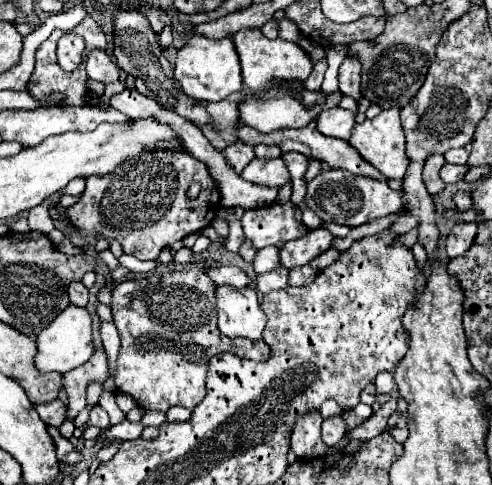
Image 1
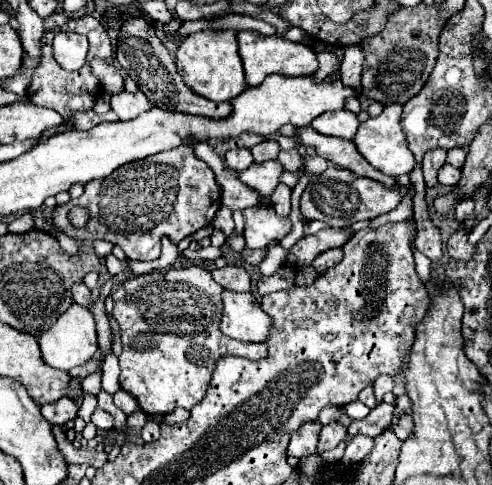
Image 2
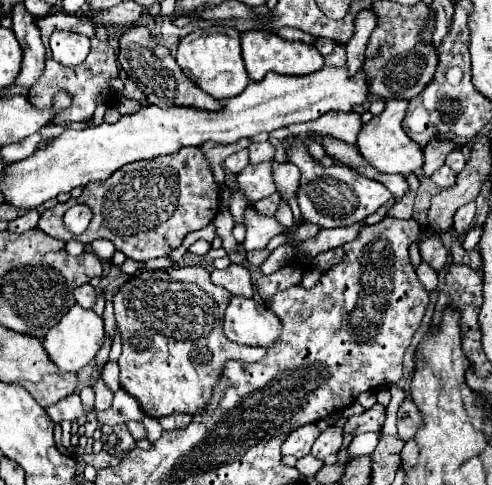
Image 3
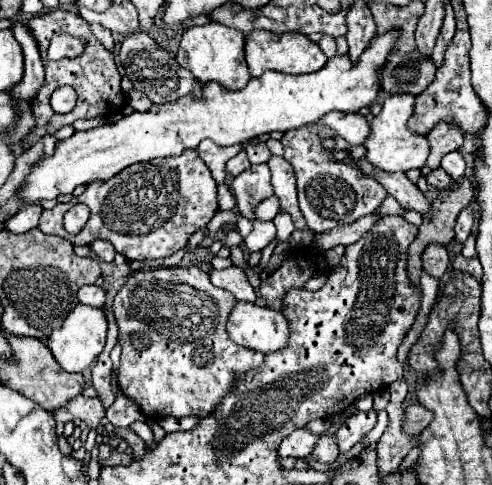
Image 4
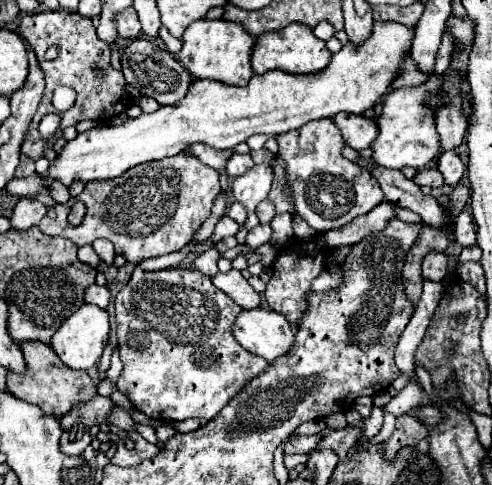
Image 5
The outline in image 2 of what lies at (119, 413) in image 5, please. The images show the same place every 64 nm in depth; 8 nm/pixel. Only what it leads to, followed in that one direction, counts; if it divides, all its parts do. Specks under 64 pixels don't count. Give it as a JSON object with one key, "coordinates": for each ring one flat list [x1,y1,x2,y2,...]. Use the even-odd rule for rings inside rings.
{"coordinates":[[118,390,118,392,114,394,114,404,116,404,126,416,134,414,136,408,140,408,140,406,138,406,138,400,136,400,132,394,128,394,126,390],[96,408,94,414,92,414,92,422,96,424,96,428,106,430,106,428,114,426,114,416,108,414,108,412,104,412,104,410,100,410,100,408]]}

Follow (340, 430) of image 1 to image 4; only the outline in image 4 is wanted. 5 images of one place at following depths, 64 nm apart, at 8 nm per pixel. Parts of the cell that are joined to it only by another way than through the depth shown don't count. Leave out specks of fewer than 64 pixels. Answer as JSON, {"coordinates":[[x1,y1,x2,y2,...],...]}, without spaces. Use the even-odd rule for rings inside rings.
{"coordinates":[[324,434,324,436,320,436,320,440,318,440,318,444,316,444,316,448,314,448,314,452,310,454,316,462,324,462,326,466,330,466,332,462,336,462,336,458,338,458,338,446,336,446,336,440,334,440,334,436,332,434]]}

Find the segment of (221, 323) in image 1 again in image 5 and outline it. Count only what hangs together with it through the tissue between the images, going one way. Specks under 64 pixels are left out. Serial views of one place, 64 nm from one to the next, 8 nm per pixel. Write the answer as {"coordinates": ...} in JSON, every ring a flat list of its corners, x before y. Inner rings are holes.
{"coordinates":[[270,308,244,310,234,324,234,336,248,352,262,356,268,364,290,354,296,342,296,330]]}

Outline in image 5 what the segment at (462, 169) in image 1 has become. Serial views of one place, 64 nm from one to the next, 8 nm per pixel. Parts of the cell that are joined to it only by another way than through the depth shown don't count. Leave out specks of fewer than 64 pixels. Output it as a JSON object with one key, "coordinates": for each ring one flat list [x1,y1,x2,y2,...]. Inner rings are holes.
{"coordinates":[[424,168,424,170,418,170,416,176,414,176,412,180,414,180,420,188,422,188,422,186,438,188,438,186,444,184,444,180,442,180,442,176,440,176,440,172,438,172,436,168]]}

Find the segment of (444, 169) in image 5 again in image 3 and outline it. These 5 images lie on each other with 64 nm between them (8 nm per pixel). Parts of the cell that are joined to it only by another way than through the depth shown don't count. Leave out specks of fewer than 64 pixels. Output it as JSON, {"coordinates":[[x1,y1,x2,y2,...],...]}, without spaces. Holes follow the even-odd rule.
{"coordinates":[[456,148,456,150,452,150,448,156,446,156,446,162,444,162,450,170,454,170,456,174,460,174,462,172,462,168,466,166,466,158,464,158,464,154]]}

